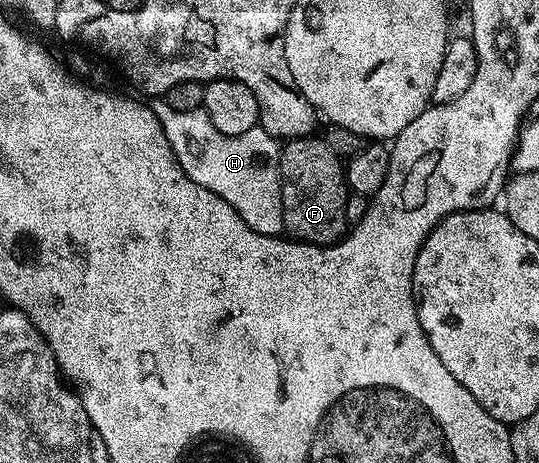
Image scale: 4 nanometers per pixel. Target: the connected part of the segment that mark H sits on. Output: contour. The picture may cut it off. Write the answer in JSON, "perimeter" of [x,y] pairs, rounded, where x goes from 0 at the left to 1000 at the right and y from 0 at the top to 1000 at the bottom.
{"perimeter":[[[302,214],[282,216],[278,231],[306,283],[306,300],[314,300],[314,317],[321,317],[328,352],[358,395],[417,430],[469,499],[490,503],[494,512],[527,501],[518,376],[521,313],[512,296],[479,274],[447,292],[410,292],[410,283],[395,274],[395,257],[388,257],[373,231],[328,240]]]}

